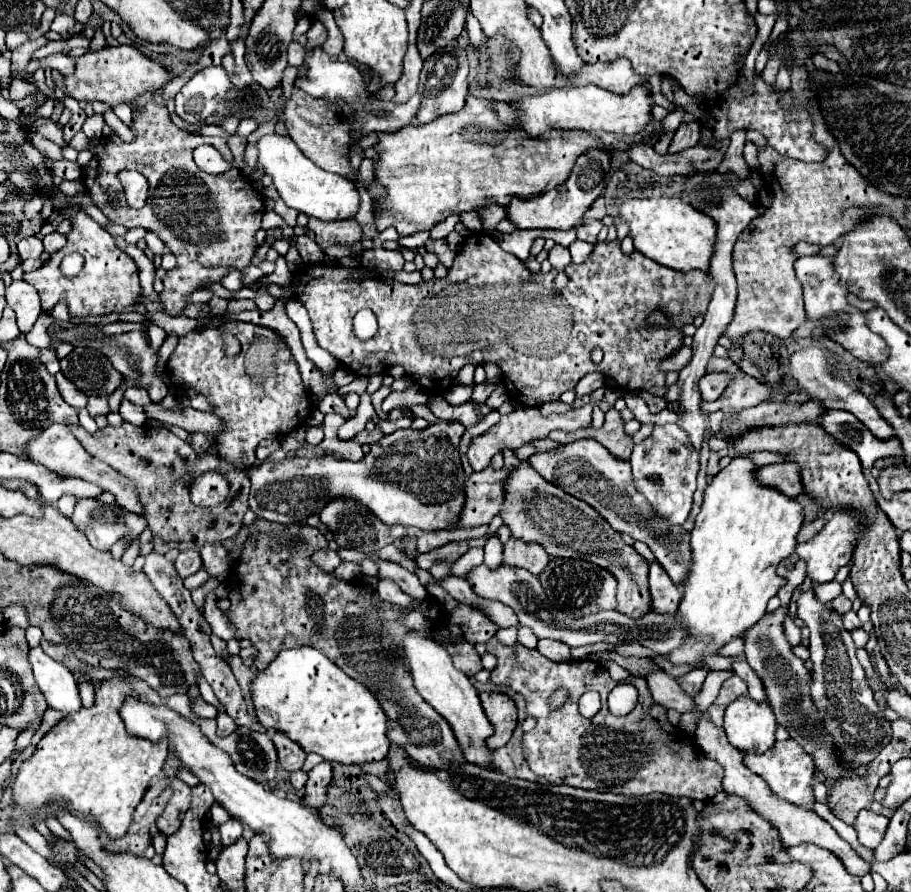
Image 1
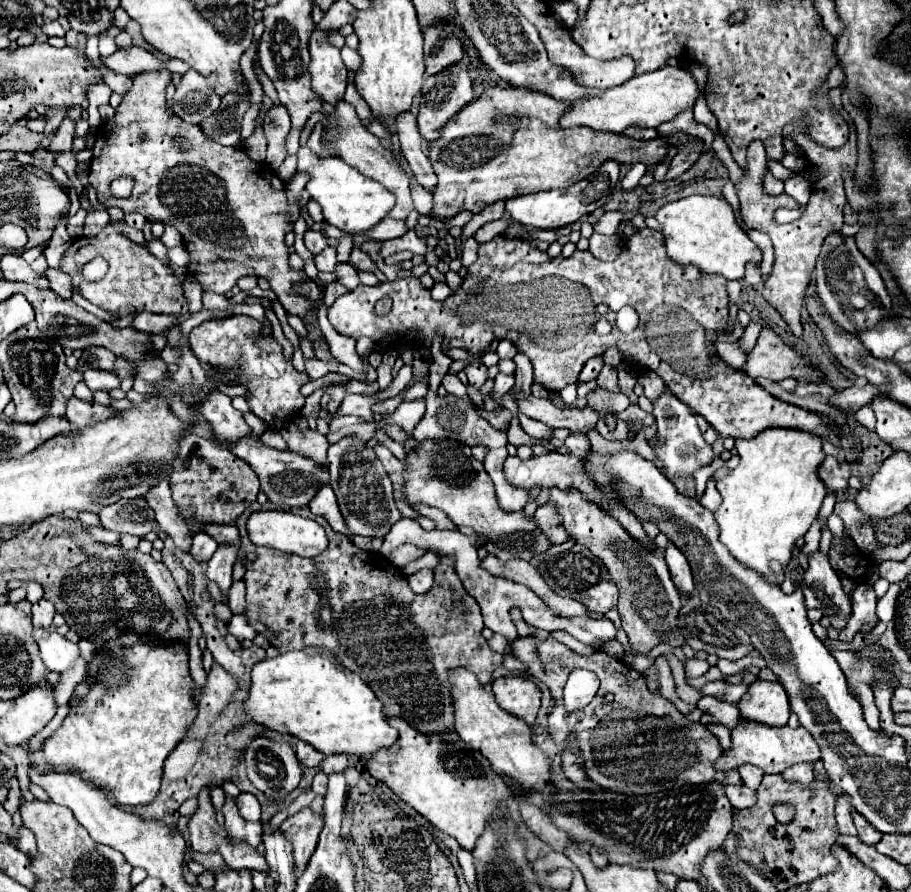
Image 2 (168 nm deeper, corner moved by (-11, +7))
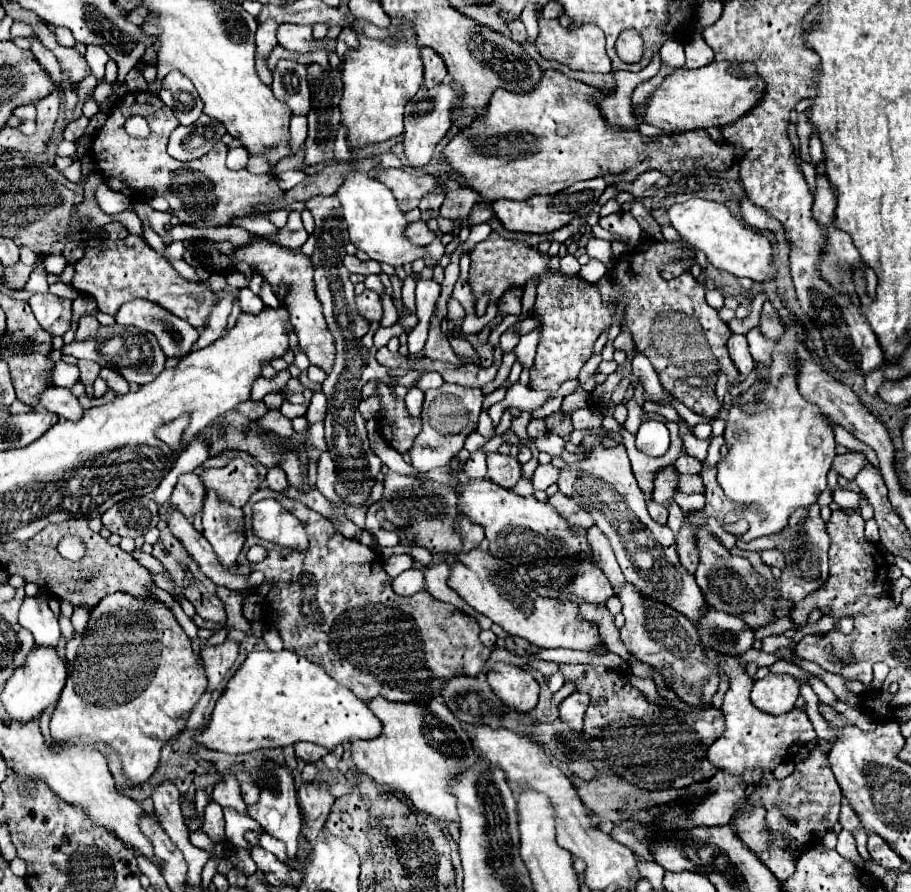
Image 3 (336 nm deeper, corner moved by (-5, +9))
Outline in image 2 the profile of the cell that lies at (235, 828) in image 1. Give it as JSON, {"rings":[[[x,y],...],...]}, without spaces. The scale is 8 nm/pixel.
{"rings":[[[241,792],[237,796],[237,808],[239,808],[239,812],[245,820],[249,820],[249,822],[259,822],[261,820],[259,800],[251,792]]]}

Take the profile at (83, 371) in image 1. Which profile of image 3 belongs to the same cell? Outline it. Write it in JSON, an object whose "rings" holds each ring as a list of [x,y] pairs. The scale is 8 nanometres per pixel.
{"rings":[[[83,316],[79,320],[79,328],[75,332],[75,340],[83,340],[83,338],[93,338],[93,334],[97,334],[99,330],[99,322],[95,316]]]}

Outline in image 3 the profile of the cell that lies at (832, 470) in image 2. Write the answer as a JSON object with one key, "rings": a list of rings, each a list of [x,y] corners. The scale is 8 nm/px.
{"rings":[[[847,452],[847,454],[839,454],[833,458],[833,468],[837,470],[839,476],[845,476],[847,480],[853,480],[855,474],[867,464],[867,460],[861,454],[855,452]]]}

